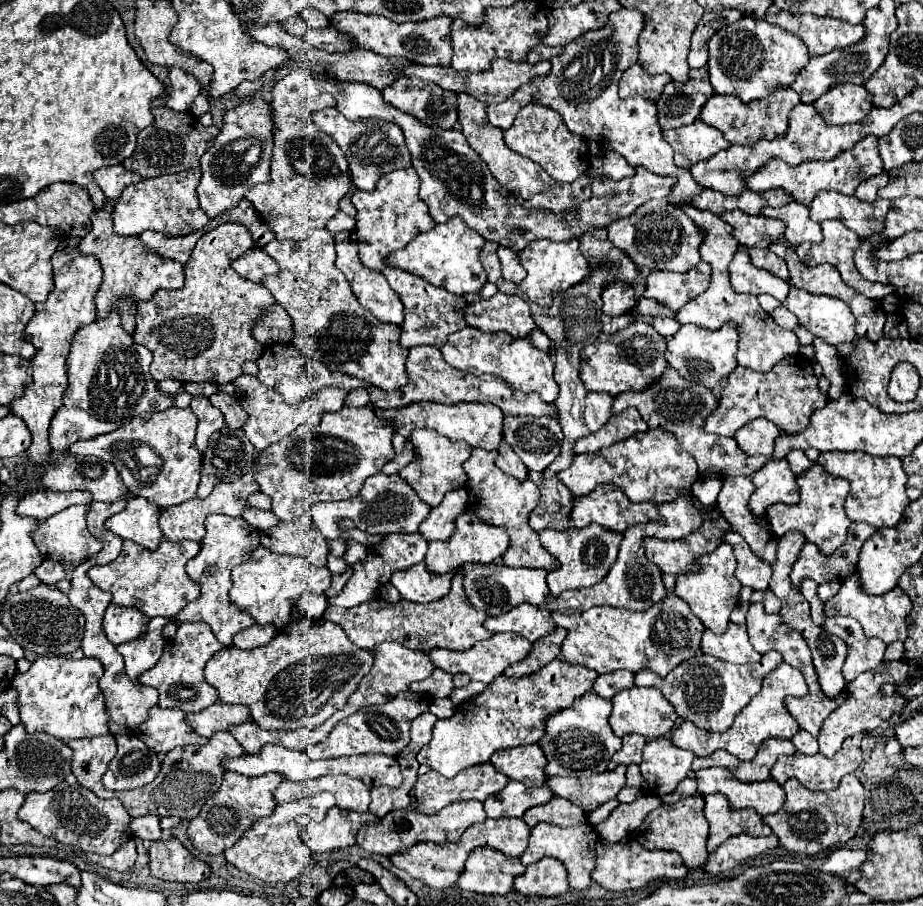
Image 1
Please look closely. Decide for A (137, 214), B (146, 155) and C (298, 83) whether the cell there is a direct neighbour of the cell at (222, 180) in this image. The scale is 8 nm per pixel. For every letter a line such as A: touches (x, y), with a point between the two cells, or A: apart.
A: touches (197, 195)
B: touches (208, 148)
C: touches (271, 152)

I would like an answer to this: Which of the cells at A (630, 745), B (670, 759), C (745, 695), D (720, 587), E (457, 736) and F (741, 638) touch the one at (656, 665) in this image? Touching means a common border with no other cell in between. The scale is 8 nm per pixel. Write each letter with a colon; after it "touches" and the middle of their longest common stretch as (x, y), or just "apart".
A: apart
B: apart
C: touches (667, 673)
D: touches (690, 609)
E: touches (578, 664)
F: touches (700, 640)

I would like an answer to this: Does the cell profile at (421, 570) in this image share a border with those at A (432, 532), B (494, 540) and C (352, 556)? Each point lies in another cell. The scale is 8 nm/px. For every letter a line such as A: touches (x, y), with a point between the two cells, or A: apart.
A: apart
B: touches (435, 573)
C: apart

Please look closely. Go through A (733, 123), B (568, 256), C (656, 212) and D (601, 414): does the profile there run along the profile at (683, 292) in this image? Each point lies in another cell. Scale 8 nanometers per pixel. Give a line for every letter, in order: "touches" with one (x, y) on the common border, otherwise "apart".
A: apart
B: apart
C: touches (677, 271)
D: apart

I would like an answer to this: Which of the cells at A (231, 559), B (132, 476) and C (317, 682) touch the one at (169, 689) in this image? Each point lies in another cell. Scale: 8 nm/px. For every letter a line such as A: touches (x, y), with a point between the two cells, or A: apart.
A: touches (208, 625)
B: apart
C: touches (206, 679)

